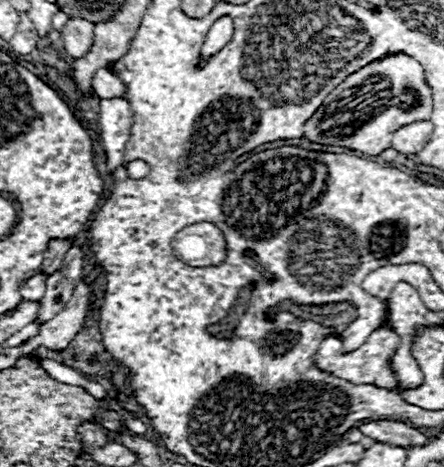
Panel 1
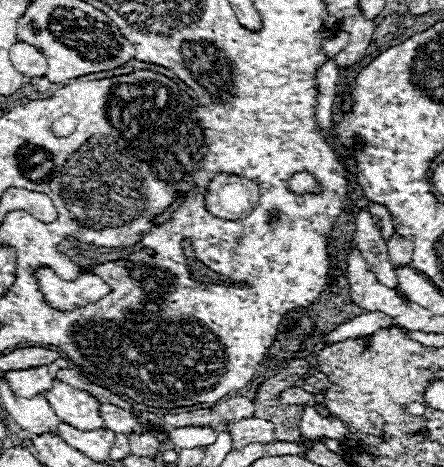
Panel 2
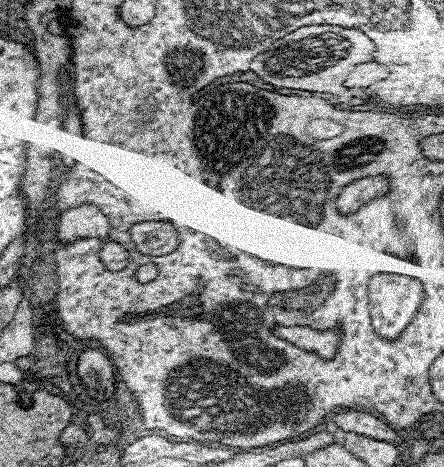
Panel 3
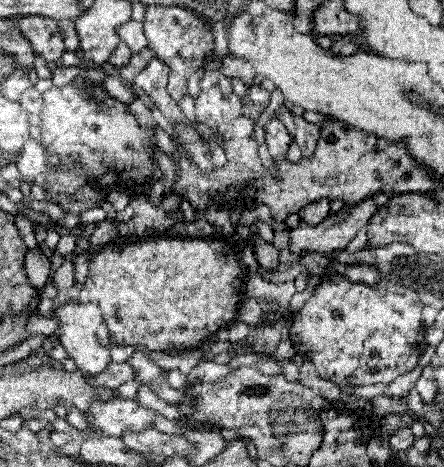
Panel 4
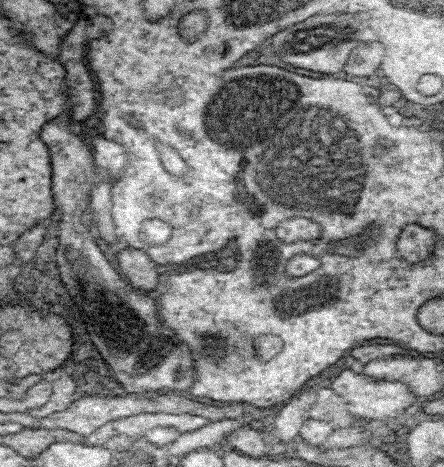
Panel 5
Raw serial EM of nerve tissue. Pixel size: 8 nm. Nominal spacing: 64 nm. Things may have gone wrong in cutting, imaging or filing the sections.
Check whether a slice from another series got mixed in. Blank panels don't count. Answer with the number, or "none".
4

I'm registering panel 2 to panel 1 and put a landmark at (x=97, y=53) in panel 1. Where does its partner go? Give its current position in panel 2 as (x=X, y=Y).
(x=347, y=16)

